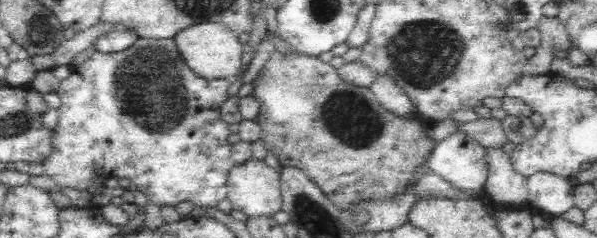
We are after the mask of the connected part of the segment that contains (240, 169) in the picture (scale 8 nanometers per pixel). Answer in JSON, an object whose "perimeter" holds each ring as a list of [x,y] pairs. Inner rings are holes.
{"perimeter":[[[251,157],[243,163],[233,164],[229,168],[225,185],[227,188],[226,198],[230,201],[233,209],[240,210],[247,216],[273,216],[282,209],[280,174],[266,165],[262,159]]]}

